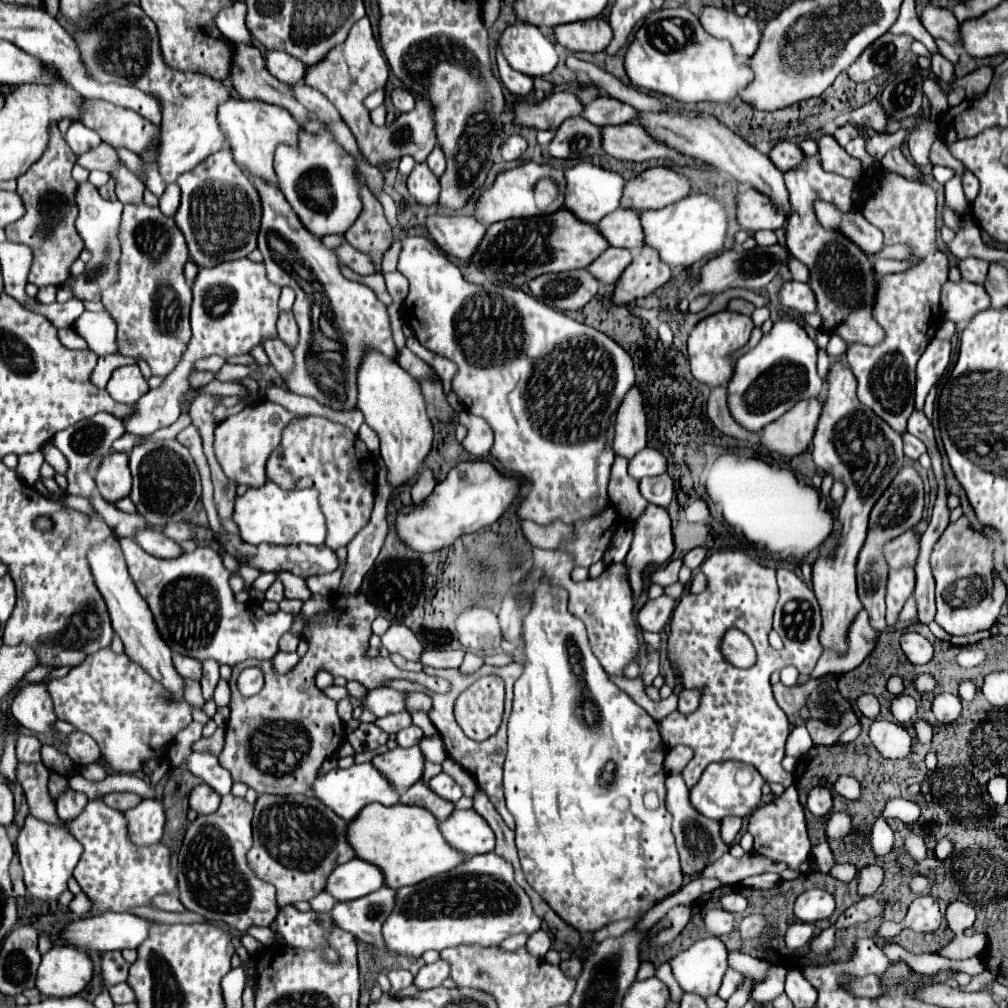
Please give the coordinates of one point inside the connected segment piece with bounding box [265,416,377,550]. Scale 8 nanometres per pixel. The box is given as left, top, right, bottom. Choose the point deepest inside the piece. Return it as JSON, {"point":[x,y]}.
{"point":[316,453]}

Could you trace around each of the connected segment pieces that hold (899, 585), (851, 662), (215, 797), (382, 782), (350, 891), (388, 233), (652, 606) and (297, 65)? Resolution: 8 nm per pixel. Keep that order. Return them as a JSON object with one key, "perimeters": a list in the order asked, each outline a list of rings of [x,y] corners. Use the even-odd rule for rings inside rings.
{"perimeters":[[[[911,568],[891,570],[887,580],[887,624],[889,628],[897,622],[897,616],[915,588],[915,572]]],[[[859,612],[849,628],[849,650],[843,656],[837,656],[835,652],[823,652],[815,670],[811,672],[811,678],[819,678],[827,672],[849,672],[857,668],[875,648],[879,638],[879,632],[871,628],[867,612]]],[[[199,784],[193,788],[191,796],[189,796],[189,806],[193,810],[197,810],[199,814],[211,814],[219,808],[221,796],[207,784]]],[[[369,762],[367,764],[353,764],[347,770],[333,768],[321,776],[317,776],[311,790],[313,790],[313,798],[321,800],[321,804],[325,804],[333,812],[337,812],[337,816],[341,816],[347,822],[353,820],[359,814],[359,810],[371,802],[379,802],[385,806],[399,802],[399,792]]],[[[359,858],[349,860],[335,868],[325,884],[325,892],[335,898],[335,902],[349,902],[367,896],[383,886],[383,874],[377,866],[363,862]]],[[[361,188],[361,204],[361,216],[357,216],[353,226],[345,232],[345,240],[359,252],[369,254],[373,266],[379,270],[383,252],[393,242],[393,230],[385,220],[383,206],[375,200],[369,188]]],[[[659,596],[655,600],[649,600],[637,612],[637,626],[643,632],[661,632],[669,622],[673,608],[675,608],[675,600],[669,596]]],[[[269,52],[267,70],[281,82],[293,86],[301,84],[305,78],[305,66],[301,60],[285,54],[285,52]]]]}

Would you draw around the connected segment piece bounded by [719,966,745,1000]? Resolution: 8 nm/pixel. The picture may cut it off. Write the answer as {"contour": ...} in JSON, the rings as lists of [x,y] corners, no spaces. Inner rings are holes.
{"contour":[[[729,966],[727,972],[725,972],[725,978],[721,982],[721,988],[719,988],[719,996],[723,1000],[727,1000],[737,990],[737,986],[741,986],[741,980],[745,980],[745,976],[741,972],[737,972],[735,968]]]}

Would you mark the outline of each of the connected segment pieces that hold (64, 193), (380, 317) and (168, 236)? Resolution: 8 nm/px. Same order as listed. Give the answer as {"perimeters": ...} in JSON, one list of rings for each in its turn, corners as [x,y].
{"perimeters":[[[[51,124],[51,140],[45,154],[29,166],[29,170],[17,178],[17,194],[23,198],[27,214],[5,228],[7,240],[25,244],[33,252],[33,264],[29,272],[29,282],[35,286],[57,286],[65,282],[71,272],[69,266],[79,258],[83,250],[83,240],[77,236],[77,204],[75,204],[75,180],[71,178],[71,168],[77,156],[71,152],[67,142],[61,138],[57,124]]],[[[253,176],[249,178],[259,190],[263,204],[259,250],[267,276],[273,284],[289,286],[297,294],[293,314],[299,324],[299,344],[293,350],[295,370],[287,380],[287,388],[295,394],[311,396],[329,408],[353,410],[357,406],[357,368],[365,350],[377,348],[389,358],[397,356],[387,306],[371,288],[341,274],[335,252],[327,250],[321,238],[303,228],[277,188]]],[[[147,204],[123,208],[119,276],[113,288],[101,292],[103,306],[117,324],[117,344],[123,356],[145,360],[155,376],[167,376],[181,360],[189,340],[191,288],[185,282],[183,266],[187,248],[175,220]]]]}

